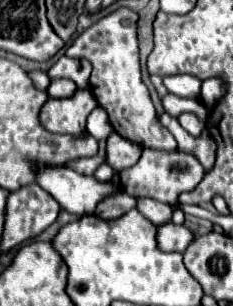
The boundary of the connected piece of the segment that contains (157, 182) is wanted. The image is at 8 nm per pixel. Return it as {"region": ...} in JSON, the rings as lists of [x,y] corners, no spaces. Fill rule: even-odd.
{"region":[[[143,149],[141,159],[133,167],[121,171],[121,189],[135,199],[151,197],[151,199],[157,199],[173,207],[179,203],[177,199],[183,191],[193,191],[195,185],[199,185],[203,175],[205,175],[205,169],[197,163],[195,157],[187,153],[181,153],[181,151],[157,153],[151,149]]]}

